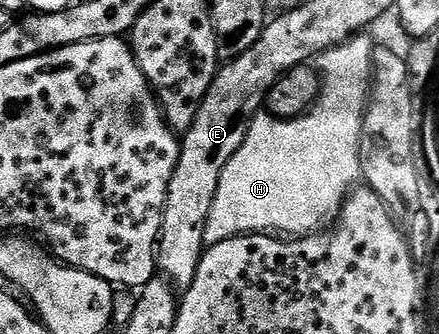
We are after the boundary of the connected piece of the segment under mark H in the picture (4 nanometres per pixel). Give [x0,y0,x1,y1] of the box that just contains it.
[206,35,375,246]

